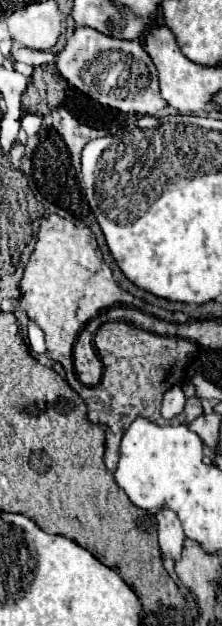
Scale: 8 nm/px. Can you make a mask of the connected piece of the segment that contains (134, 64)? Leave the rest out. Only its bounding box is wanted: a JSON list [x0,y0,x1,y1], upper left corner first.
[56,27,168,115]

